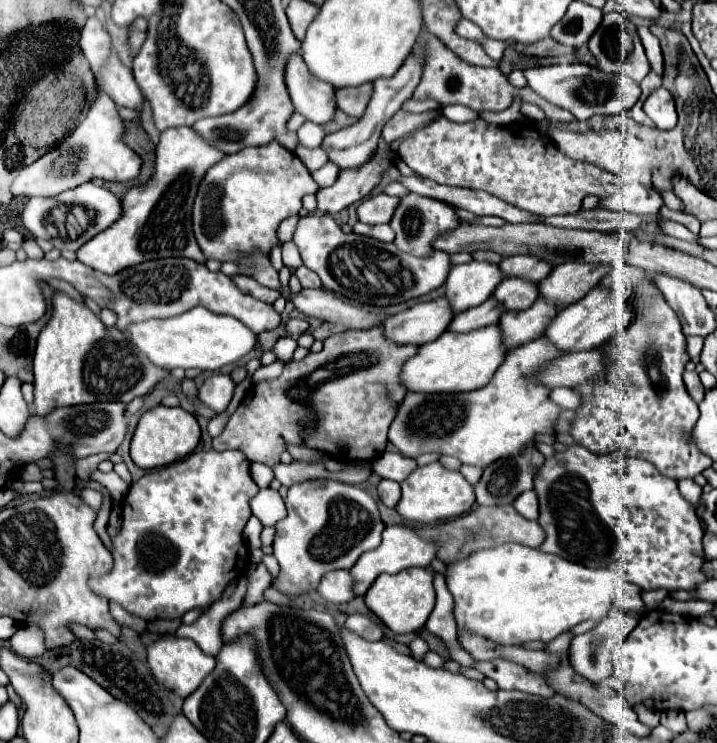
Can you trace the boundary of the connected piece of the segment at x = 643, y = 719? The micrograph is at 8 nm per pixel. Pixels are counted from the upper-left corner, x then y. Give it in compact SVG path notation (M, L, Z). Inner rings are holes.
M636 705L634 711L636 711L640 723L644 723L644 725L658 725L660 715L658 715L656 709L648 709L648 707L644 707L644 705Z

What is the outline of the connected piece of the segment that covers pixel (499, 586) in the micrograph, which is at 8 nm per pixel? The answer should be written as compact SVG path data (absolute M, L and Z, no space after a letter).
M506 543L492 549L476 551L468 559L448 565L446 575L448 589L454 595L456 623L464 625L464 629L484 633L484 637L490 637L492 641L502 645L522 645L528 641L548 643L582 621L600 621L614 607L616 589L622 585L622 581L624 573L620 563L612 563L600 569L588 569L564 557L542 553L540 549L518 543Z

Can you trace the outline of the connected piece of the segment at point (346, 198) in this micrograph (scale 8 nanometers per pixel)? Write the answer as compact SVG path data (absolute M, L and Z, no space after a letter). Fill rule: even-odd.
M372 153L372 157L366 163L354 169L342 169L334 185L324 187L316 193L320 201L318 211L332 215L346 209L352 203L362 201L380 183L382 173L384 173L384 161L378 157L378 153Z

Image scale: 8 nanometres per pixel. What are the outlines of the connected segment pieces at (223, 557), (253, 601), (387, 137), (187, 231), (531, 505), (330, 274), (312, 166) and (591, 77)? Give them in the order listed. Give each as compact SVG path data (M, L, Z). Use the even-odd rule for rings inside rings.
M194 451L192 455L188 455L186 459L172 463L164 469L146 473L144 477L140 477L136 483L132 483L130 493L126 495L124 503L122 503L122 523L118 533L112 537L112 557L114 557L114 567L110 573L102 575L102 579L96 579L96 575L90 577L90 589L108 599L108 601L116 601L118 605L122 605L128 613L142 617L144 621L156 621L156 619L182 619L182 615L190 609L208 609L212 603L216 603L224 589L238 577L244 577L250 565L250 551L242 539L242 531L246 521L250 519L250 505L248 501L258 493L258 485L252 481L250 477L250 461L244 457L244 453L240 451Z
M258 563L256 569L246 579L248 579L248 591L242 605L258 605L260 601L264 601L264 591L270 587L272 575L262 563Z
M400 109L382 129L382 137L386 143L392 143L408 133L412 133L416 127L420 127L422 123L430 121L432 119L432 113L410 113L410 111L404 111Z
M170 127L170 129L166 129L166 133L160 135L160 143L156 145L156 171L154 171L152 179L146 185L130 189L122 197L124 217L120 221L116 221L116 225L112 225L112 229L98 233L92 241L88 241L88 245L80 247L76 251L78 261L100 271L100 273L106 273L106 275L116 275L118 271L122 271L126 267L132 267L132 265L138 265L138 263L144 263L144 261L152 261L152 259L162 259L162 257L188 257L188 259L204 263L206 257L200 251L196 237L192 233L192 205L194 205L198 185L204 179L206 171L224 157L226 157L224 151L210 145L196 131L192 131L192 127Z
M528 491L528 493L522 493L516 501L514 501L514 507L516 511L530 519L530 521L536 521L538 519L538 497L534 491Z
M314 213L302 217L294 233L294 243L300 249L304 265L320 275L326 289L372 307L396 305L422 297L438 289L450 271L450 257L444 251L416 259L410 253L396 249L394 243L382 243L356 233L342 233L330 215Z
M298 145L298 149L296 149L294 153L300 157L300 161L308 167L310 173L314 173L316 169L320 169L320 167L326 165L326 161L328 161L326 153L324 153L320 147L316 147L316 149L308 149L308 147Z
M548 65L548 67L534 67L526 69L524 77L528 87L566 111L570 111L578 121L586 121L594 115L616 115L626 113L640 97L640 85L624 75L618 77L614 73L600 73L596 67L588 65Z

